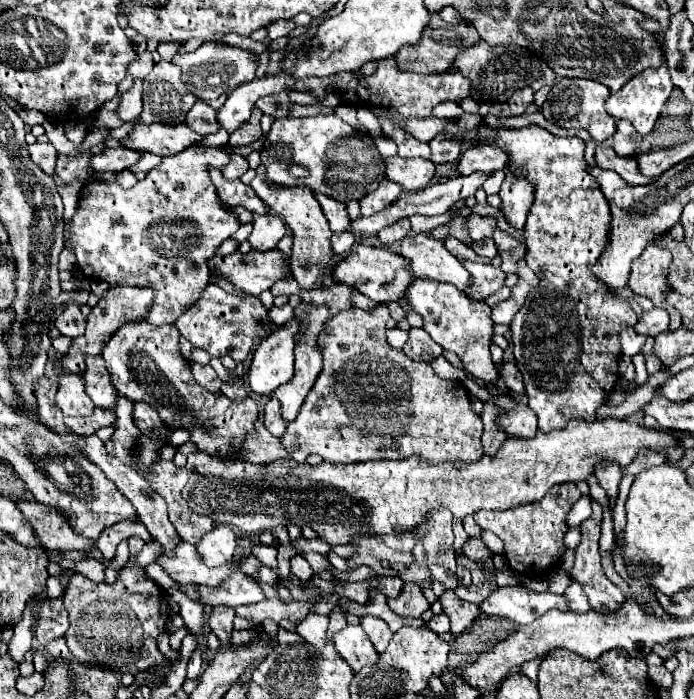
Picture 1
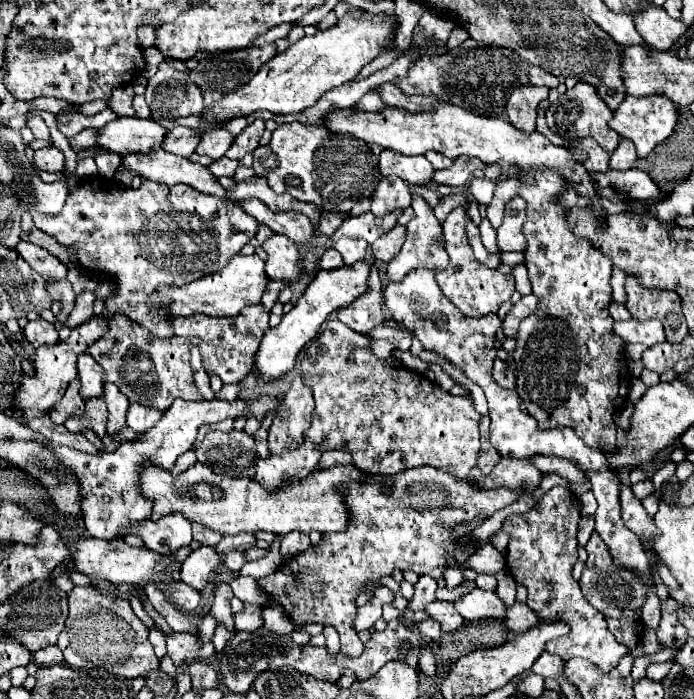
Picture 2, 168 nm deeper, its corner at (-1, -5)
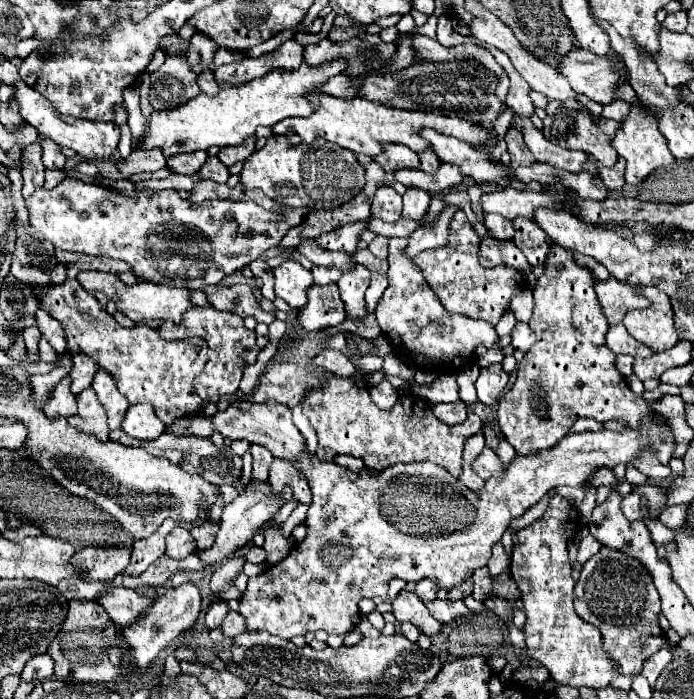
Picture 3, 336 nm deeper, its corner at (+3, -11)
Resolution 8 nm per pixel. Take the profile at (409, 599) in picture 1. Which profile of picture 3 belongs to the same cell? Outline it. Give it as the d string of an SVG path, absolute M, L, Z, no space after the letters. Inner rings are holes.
M422 579L416 583L416 595L422 599L422 601L434 601L436 599L436 591L438 587L430 581L430 579Z

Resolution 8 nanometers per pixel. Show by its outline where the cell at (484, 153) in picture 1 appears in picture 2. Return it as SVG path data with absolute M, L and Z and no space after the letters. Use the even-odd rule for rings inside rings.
M462 159L454 161L454 165L450 169L442 169L442 171L436 171L432 175L432 181L438 183L438 185L450 185L450 187L462 187L464 181L462 181Z

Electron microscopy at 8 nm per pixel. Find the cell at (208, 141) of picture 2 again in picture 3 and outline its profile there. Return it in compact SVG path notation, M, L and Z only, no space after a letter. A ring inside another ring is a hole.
M194 151L194 153L182 153L182 155L174 155L168 159L168 167L174 173L182 173L182 175L194 175L204 161L208 159L206 151Z

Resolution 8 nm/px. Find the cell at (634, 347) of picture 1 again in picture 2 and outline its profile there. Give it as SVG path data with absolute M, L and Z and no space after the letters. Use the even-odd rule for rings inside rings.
M616 301L610 303L608 311L610 311L610 315L614 317L614 321L622 321L622 319L630 319L630 317L632 317L632 315L628 313L628 309L626 309L622 303L616 303Z

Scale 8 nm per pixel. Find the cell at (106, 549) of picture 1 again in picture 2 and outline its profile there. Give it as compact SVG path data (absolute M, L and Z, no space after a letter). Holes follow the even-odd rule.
M182 513L166 515L158 521L148 519L142 523L132 523L128 531L140 535L144 539L144 545L160 555L174 553L180 547L188 547L192 543L190 521Z

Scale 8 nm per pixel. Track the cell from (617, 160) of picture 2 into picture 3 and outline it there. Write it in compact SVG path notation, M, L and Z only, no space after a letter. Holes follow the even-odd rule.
M618 159L616 161L616 165L614 167L600 167L600 177L602 177L602 181L606 183L606 187L608 189L622 189L622 185L624 185L624 171L626 171L626 167L624 167L624 159Z

